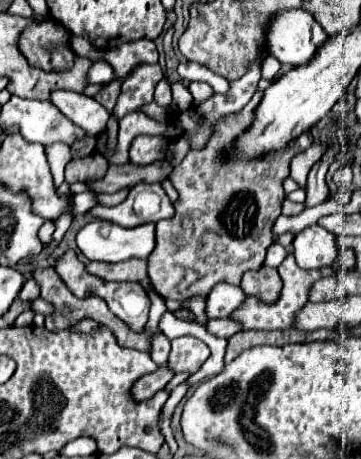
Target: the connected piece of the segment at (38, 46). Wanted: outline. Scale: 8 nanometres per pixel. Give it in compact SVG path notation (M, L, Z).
M56 20L32 24L20 36L20 50L30 66L44 72L62 72L74 66L74 50L68 44L68 30Z

